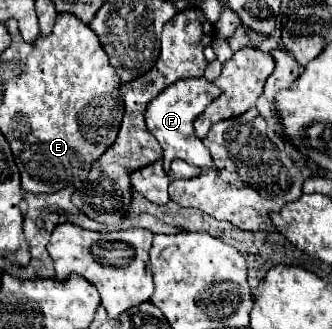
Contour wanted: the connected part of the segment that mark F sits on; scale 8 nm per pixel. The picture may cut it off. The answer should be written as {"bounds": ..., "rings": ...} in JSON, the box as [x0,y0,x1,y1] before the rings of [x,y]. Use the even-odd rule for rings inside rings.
{"bounds":[146,77,222,171],"rings":[[[198,77],[198,79],[184,79],[184,81],[172,83],[170,87],[166,87],[158,97],[154,97],[148,103],[148,107],[146,107],[146,125],[164,149],[164,157],[162,157],[164,171],[168,171],[168,167],[174,159],[182,159],[182,161],[186,161],[190,165],[196,165],[196,167],[216,167],[214,161],[212,161],[210,151],[196,137],[192,123],[220,95],[222,95],[222,91],[214,83],[206,81],[204,77]]]}

